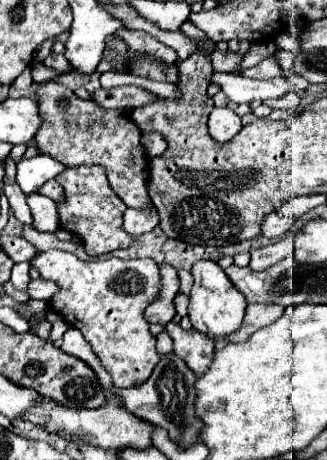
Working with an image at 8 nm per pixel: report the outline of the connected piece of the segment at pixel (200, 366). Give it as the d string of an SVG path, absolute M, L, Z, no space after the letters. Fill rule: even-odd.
M168 322L168 334L174 340L176 354L186 360L190 370L202 376L214 360L214 342L196 330L182 330L174 322Z

